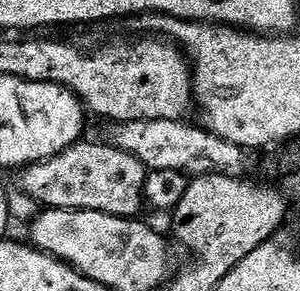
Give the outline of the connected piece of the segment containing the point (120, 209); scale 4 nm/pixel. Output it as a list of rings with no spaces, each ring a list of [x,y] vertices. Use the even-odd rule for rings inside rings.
[[[109,142],[73,143],[67,151],[42,163],[21,168],[20,190],[43,208],[59,207],[73,211],[99,211],[125,219],[137,216],[144,207],[148,168],[132,153],[124,153]]]

